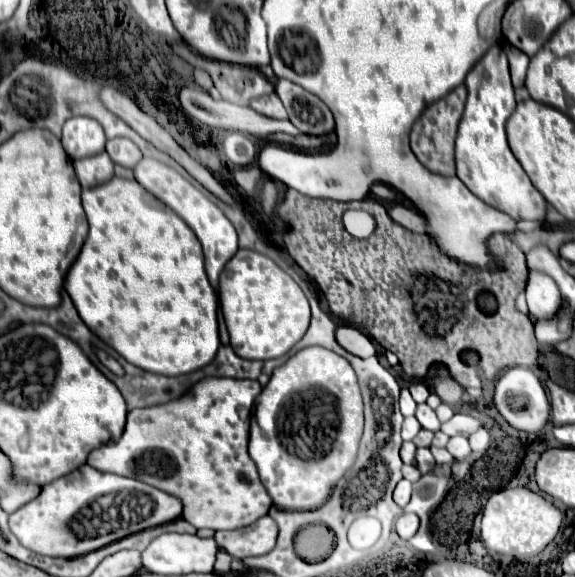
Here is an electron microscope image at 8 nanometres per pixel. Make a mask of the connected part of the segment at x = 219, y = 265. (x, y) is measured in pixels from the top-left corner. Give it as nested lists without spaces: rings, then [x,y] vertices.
[[[142,158],[136,168],[134,168],[134,178],[158,200],[162,200],[166,206],[170,206],[198,236],[202,248],[204,248],[204,258],[206,258],[206,274],[212,284],[212,288],[218,292],[218,276],[226,262],[238,252],[238,236],[232,226],[232,222],[222,214],[222,210],[210,202],[196,186],[192,186],[184,176],[180,176],[174,168],[154,160],[154,158]]]

